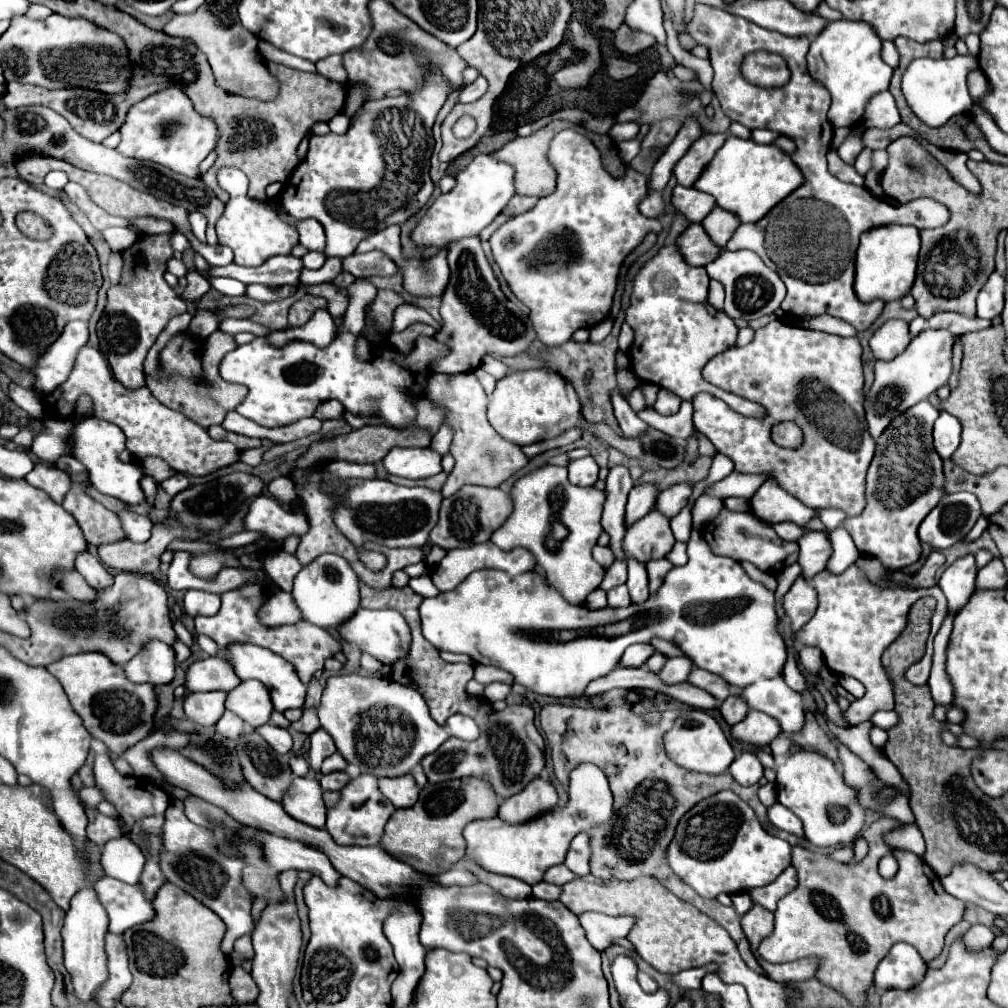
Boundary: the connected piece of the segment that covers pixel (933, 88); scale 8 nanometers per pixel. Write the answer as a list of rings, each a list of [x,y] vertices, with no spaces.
[[[970,54],[954,56],[954,58],[918,58],[914,60],[902,78],[902,92],[910,106],[910,110],[928,126],[938,128],[944,126],[952,116],[962,114],[972,108],[972,98],[968,94],[966,76],[970,70],[978,68],[978,60]]]

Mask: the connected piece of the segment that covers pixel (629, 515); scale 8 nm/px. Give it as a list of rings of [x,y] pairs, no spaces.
[[[642,484],[642,486],[634,486],[630,490],[628,496],[628,504],[626,504],[626,526],[632,526],[636,520],[640,520],[642,516],[646,516],[656,502],[656,488],[652,484]]]

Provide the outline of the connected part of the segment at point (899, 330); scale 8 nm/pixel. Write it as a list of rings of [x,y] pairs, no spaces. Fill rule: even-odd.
[[[888,320],[870,338],[870,348],[876,360],[892,360],[910,344],[908,322]]]

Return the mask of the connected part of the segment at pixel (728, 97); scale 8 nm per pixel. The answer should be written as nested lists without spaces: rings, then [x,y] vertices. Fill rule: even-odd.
[[[696,4],[694,6],[694,18],[686,24],[686,34],[690,34],[696,40],[696,44],[708,48],[710,64],[714,68],[712,90],[714,90],[716,98],[720,100],[720,106],[726,112],[726,116],[734,122],[746,124],[748,128],[766,128],[766,130],[772,130],[772,132],[786,134],[796,144],[796,150],[790,154],[790,158],[800,168],[800,172],[804,176],[804,184],[798,190],[794,190],[788,198],[778,202],[760,222],[740,224],[736,228],[736,232],[732,234],[732,238],[728,240],[726,248],[728,250],[752,250],[764,260],[764,264],[768,264],[770,268],[774,268],[778,272],[778,276],[782,278],[782,282],[788,288],[788,294],[782,302],[784,312],[794,314],[794,316],[830,314],[830,316],[846,320],[856,330],[870,328],[870,324],[880,316],[880,312],[884,308],[884,302],[882,300],[872,300],[872,302],[864,304],[854,294],[854,254],[856,254],[856,248],[858,248],[860,234],[870,230],[870,228],[884,226],[884,224],[894,224],[894,222],[896,224],[910,224],[910,226],[916,226],[920,230],[922,228],[938,228],[938,226],[944,226],[948,222],[948,208],[944,208],[944,204],[940,204],[932,198],[916,198],[916,200],[900,204],[900,206],[890,206],[886,200],[880,200],[880,198],[872,196],[872,192],[866,190],[864,186],[854,186],[854,184],[840,182],[838,178],[834,178],[828,172],[826,152],[830,150],[830,142],[832,142],[832,134],[834,134],[832,124],[828,124],[828,118],[826,118],[826,112],[830,108],[830,94],[824,86],[814,82],[810,78],[808,70],[806,70],[806,52],[808,52],[808,46],[810,46],[808,36],[800,36],[800,38],[782,36],[780,32],[770,32],[766,28],[760,28],[760,26],[752,24],[750,20],[744,20],[740,16],[732,16],[730,12],[724,12],[722,8],[714,8],[714,6],[706,6],[706,4]],[[756,50],[776,52],[790,64],[792,78],[786,86],[782,86],[778,90],[762,90],[762,88],[756,88],[756,86],[748,84],[740,76],[742,58],[750,52],[756,52]],[[800,200],[818,200],[818,202],[824,202],[824,204],[790,206],[790,204],[800,202]]]

